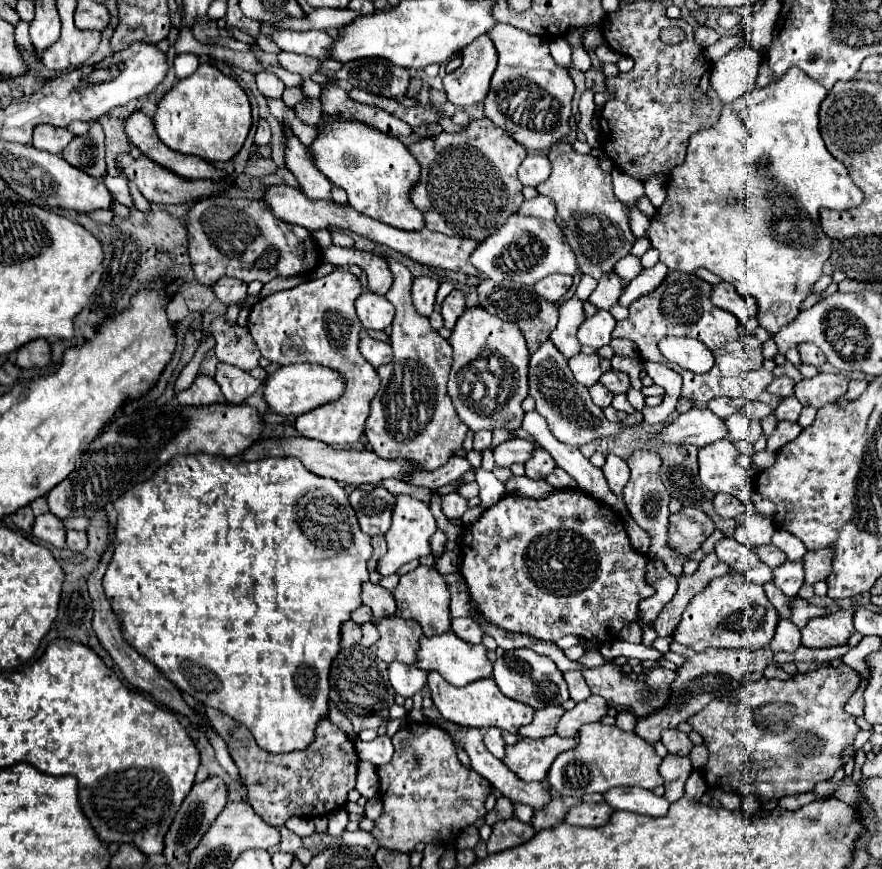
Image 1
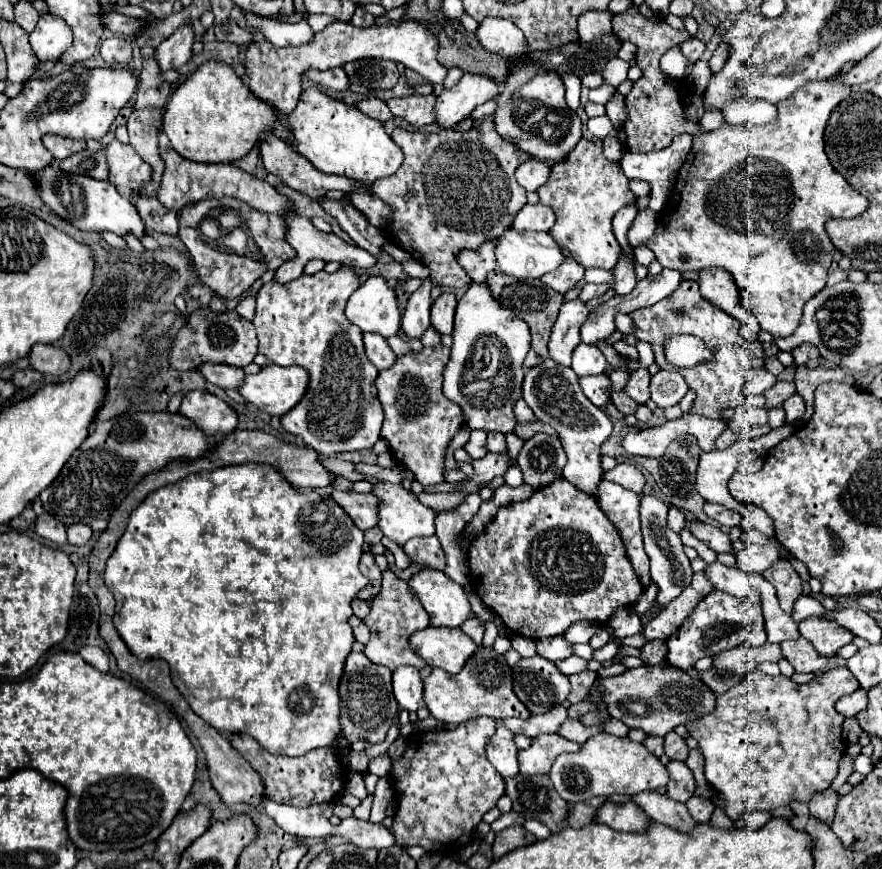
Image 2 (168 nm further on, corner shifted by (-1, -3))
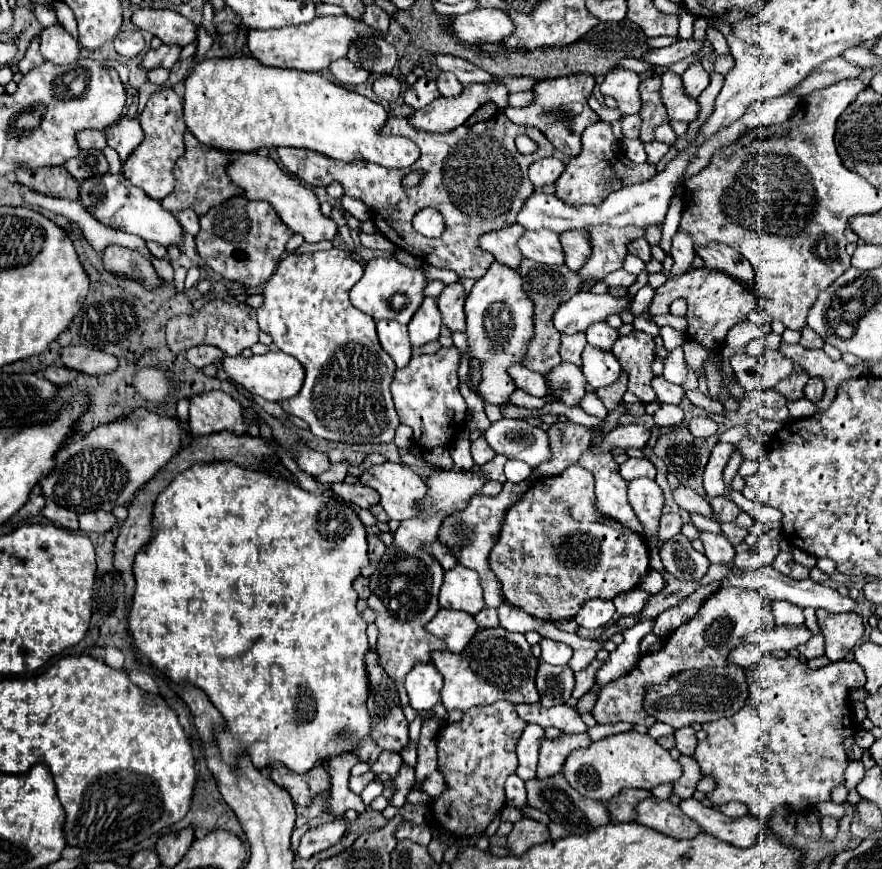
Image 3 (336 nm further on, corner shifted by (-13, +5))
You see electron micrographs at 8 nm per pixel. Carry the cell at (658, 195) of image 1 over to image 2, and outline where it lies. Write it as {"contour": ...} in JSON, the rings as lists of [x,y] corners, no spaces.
{"contour":[[[683,134],[671,142],[673,146],[661,152],[651,152],[651,154],[623,154],[621,158],[621,170],[629,180],[643,180],[651,186],[649,194],[649,208],[653,212],[661,212],[671,196],[671,190],[677,182],[677,172],[683,166],[689,146],[691,146],[691,136]]]}

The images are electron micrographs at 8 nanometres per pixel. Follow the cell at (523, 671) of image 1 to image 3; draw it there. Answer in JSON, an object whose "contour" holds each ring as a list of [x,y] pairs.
{"contour":[[[541,662],[537,670],[537,690],[541,694],[541,706],[551,708],[565,704],[571,698],[575,686],[575,674],[569,666],[551,666]]]}

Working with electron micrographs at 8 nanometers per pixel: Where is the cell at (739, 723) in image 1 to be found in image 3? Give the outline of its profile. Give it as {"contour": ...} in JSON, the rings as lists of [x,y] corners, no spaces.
{"contour":[[[763,656],[757,666],[749,668],[749,702],[731,718],[713,720],[703,724],[707,738],[697,744],[695,760],[703,776],[711,776],[717,786],[707,794],[711,804],[743,802],[749,812],[759,818],[769,818],[775,808],[783,806],[793,812],[813,810],[819,802],[831,800],[831,790],[843,784],[843,772],[849,764],[843,736],[855,734],[855,724],[849,708],[849,688],[859,688],[865,682],[865,672],[857,662],[831,662],[823,668],[809,668],[801,658],[775,658]]]}

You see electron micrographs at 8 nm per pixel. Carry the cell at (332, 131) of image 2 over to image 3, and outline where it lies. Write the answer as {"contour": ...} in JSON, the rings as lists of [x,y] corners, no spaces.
{"contour":[[[251,56],[201,60],[185,78],[185,124],[199,142],[221,152],[257,152],[259,148],[307,148],[335,160],[369,160],[385,168],[409,168],[419,158],[419,148],[409,138],[379,138],[379,126],[387,122],[381,104],[333,84],[319,72],[273,68],[255,62]]]}

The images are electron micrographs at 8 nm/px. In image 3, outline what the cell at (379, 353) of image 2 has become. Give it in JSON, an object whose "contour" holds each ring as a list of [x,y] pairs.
{"contour":[[[379,320],[377,334],[379,334],[379,342],[383,350],[395,360],[397,368],[405,368],[411,360],[411,344],[409,344],[407,326],[395,320]]]}

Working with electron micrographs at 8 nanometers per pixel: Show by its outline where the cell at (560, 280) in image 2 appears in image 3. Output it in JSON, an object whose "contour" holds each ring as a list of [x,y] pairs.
{"contour":[[[569,230],[569,232],[563,232],[559,238],[561,238],[561,246],[565,250],[567,268],[577,272],[579,266],[583,266],[583,262],[587,262],[587,258],[591,256],[589,232],[587,230]]]}

